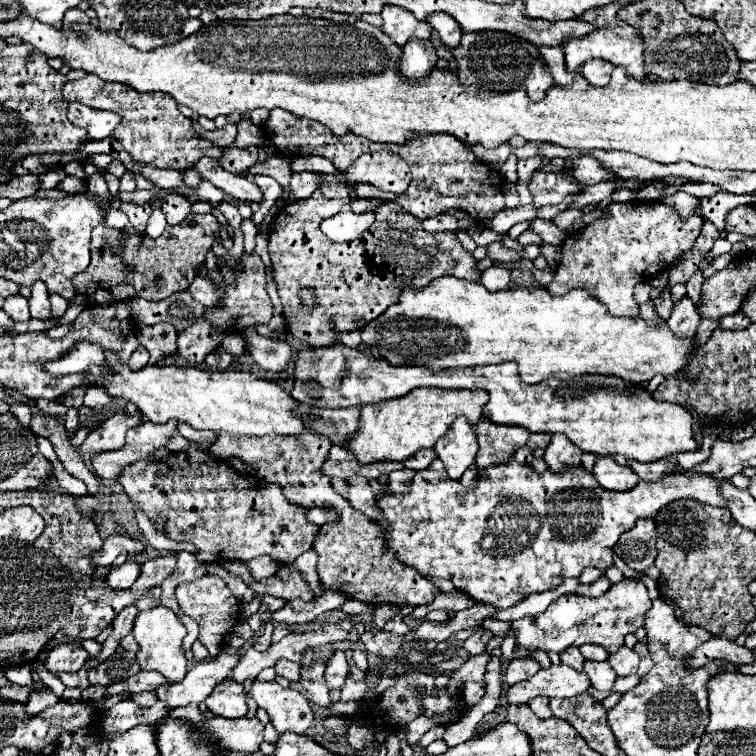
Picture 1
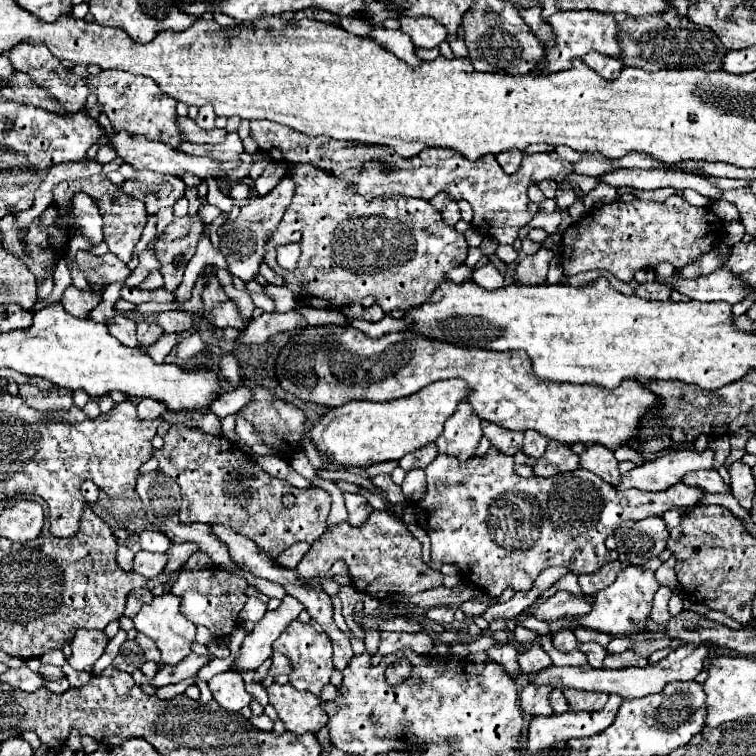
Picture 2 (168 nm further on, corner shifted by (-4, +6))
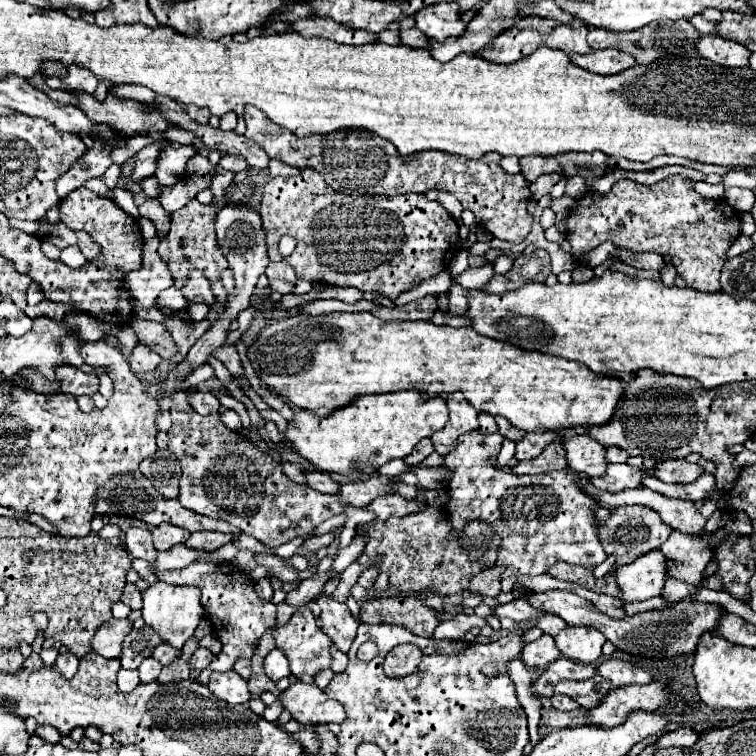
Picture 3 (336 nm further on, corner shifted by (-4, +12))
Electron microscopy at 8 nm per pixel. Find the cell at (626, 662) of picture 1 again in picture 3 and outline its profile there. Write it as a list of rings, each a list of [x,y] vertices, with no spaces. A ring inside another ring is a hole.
[[[609,658],[597,664],[597,674],[611,680],[613,688],[627,686],[627,684],[649,684],[651,674],[641,668],[637,662],[627,662],[619,658]]]

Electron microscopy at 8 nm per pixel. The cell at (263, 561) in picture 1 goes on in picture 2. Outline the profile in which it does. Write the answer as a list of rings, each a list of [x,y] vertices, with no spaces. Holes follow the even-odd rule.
[[[305,542],[293,544],[291,548],[287,548],[287,550],[285,550],[285,554],[281,554],[281,556],[277,558],[277,564],[283,564],[285,568],[295,568],[295,566],[297,566],[297,562],[301,562],[303,554],[307,554],[307,548],[311,548],[311,546],[309,546],[309,544],[305,544]]]

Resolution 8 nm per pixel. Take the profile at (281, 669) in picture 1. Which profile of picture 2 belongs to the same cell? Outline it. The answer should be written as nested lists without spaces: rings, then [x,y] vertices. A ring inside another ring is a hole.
[[[273,652],[269,674],[271,674],[271,676],[279,676],[279,674],[291,674],[291,664],[289,664],[289,660],[287,660],[283,654]]]

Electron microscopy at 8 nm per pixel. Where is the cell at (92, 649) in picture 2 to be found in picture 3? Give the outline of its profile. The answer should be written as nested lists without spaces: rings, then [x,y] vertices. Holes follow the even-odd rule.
[[[111,618],[107,624],[103,624],[95,632],[95,636],[91,640],[91,650],[101,656],[107,656],[107,658],[119,658],[119,648],[123,644],[123,638],[127,636],[127,632],[131,632],[131,622],[127,618],[123,618],[123,620]]]

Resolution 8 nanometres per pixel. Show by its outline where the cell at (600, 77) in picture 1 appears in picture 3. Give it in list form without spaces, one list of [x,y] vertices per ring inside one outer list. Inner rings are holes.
[[[595,50],[591,54],[573,54],[571,60],[595,74],[619,74],[635,64],[635,58],[621,50]]]

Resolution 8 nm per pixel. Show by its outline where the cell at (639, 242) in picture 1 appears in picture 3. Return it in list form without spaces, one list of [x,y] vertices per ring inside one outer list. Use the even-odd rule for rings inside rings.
[[[669,176],[651,186],[619,180],[607,194],[587,192],[585,200],[577,202],[571,210],[567,228],[567,240],[571,242],[575,258],[595,250],[607,240],[631,252],[667,254],[687,286],[699,292],[719,290],[725,252],[741,234],[739,216],[737,212],[733,214],[733,208],[717,200],[705,200],[691,188],[689,180],[681,176]]]

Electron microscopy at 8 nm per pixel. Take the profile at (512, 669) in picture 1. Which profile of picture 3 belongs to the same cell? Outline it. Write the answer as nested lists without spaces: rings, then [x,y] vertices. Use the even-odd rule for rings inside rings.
[[[543,634],[539,640],[527,644],[527,648],[523,648],[521,652],[521,660],[529,666],[529,668],[545,668],[547,664],[555,662],[559,658],[559,650],[555,648],[555,642],[551,636]]]

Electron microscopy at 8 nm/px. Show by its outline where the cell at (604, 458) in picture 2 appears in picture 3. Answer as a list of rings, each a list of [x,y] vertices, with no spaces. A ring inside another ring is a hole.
[[[589,434],[573,436],[571,440],[565,440],[567,450],[567,464],[569,468],[589,474],[589,476],[603,476],[607,470],[605,460],[605,446],[601,446],[597,440],[593,440]]]

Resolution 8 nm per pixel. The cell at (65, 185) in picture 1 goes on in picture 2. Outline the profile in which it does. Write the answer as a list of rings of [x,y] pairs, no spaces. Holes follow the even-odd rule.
[[[105,173],[73,180],[73,182],[61,182],[55,188],[55,206],[59,206],[59,210],[67,210],[75,194],[91,194],[91,198],[99,202],[99,208],[103,210],[103,240],[107,242],[109,252],[113,252],[121,262],[129,262],[135,252],[135,244],[139,242],[143,228],[147,224],[147,212],[145,212],[143,202],[139,202],[137,198],[131,198],[131,194],[123,192],[123,188],[109,182]]]

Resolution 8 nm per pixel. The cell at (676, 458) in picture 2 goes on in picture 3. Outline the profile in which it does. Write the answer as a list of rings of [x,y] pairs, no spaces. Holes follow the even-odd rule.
[[[609,464],[607,476],[593,478],[593,486],[607,492],[621,492],[625,488],[639,488],[645,476],[655,476],[655,466],[649,470],[639,470],[629,464]]]

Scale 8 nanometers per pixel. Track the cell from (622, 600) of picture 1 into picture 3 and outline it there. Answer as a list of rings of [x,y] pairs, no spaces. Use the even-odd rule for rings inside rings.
[[[655,550],[645,556],[639,556],[631,564],[619,566],[615,572],[615,580],[621,594],[617,598],[627,604],[659,596],[667,578],[663,562],[665,556],[661,554],[661,550]]]

